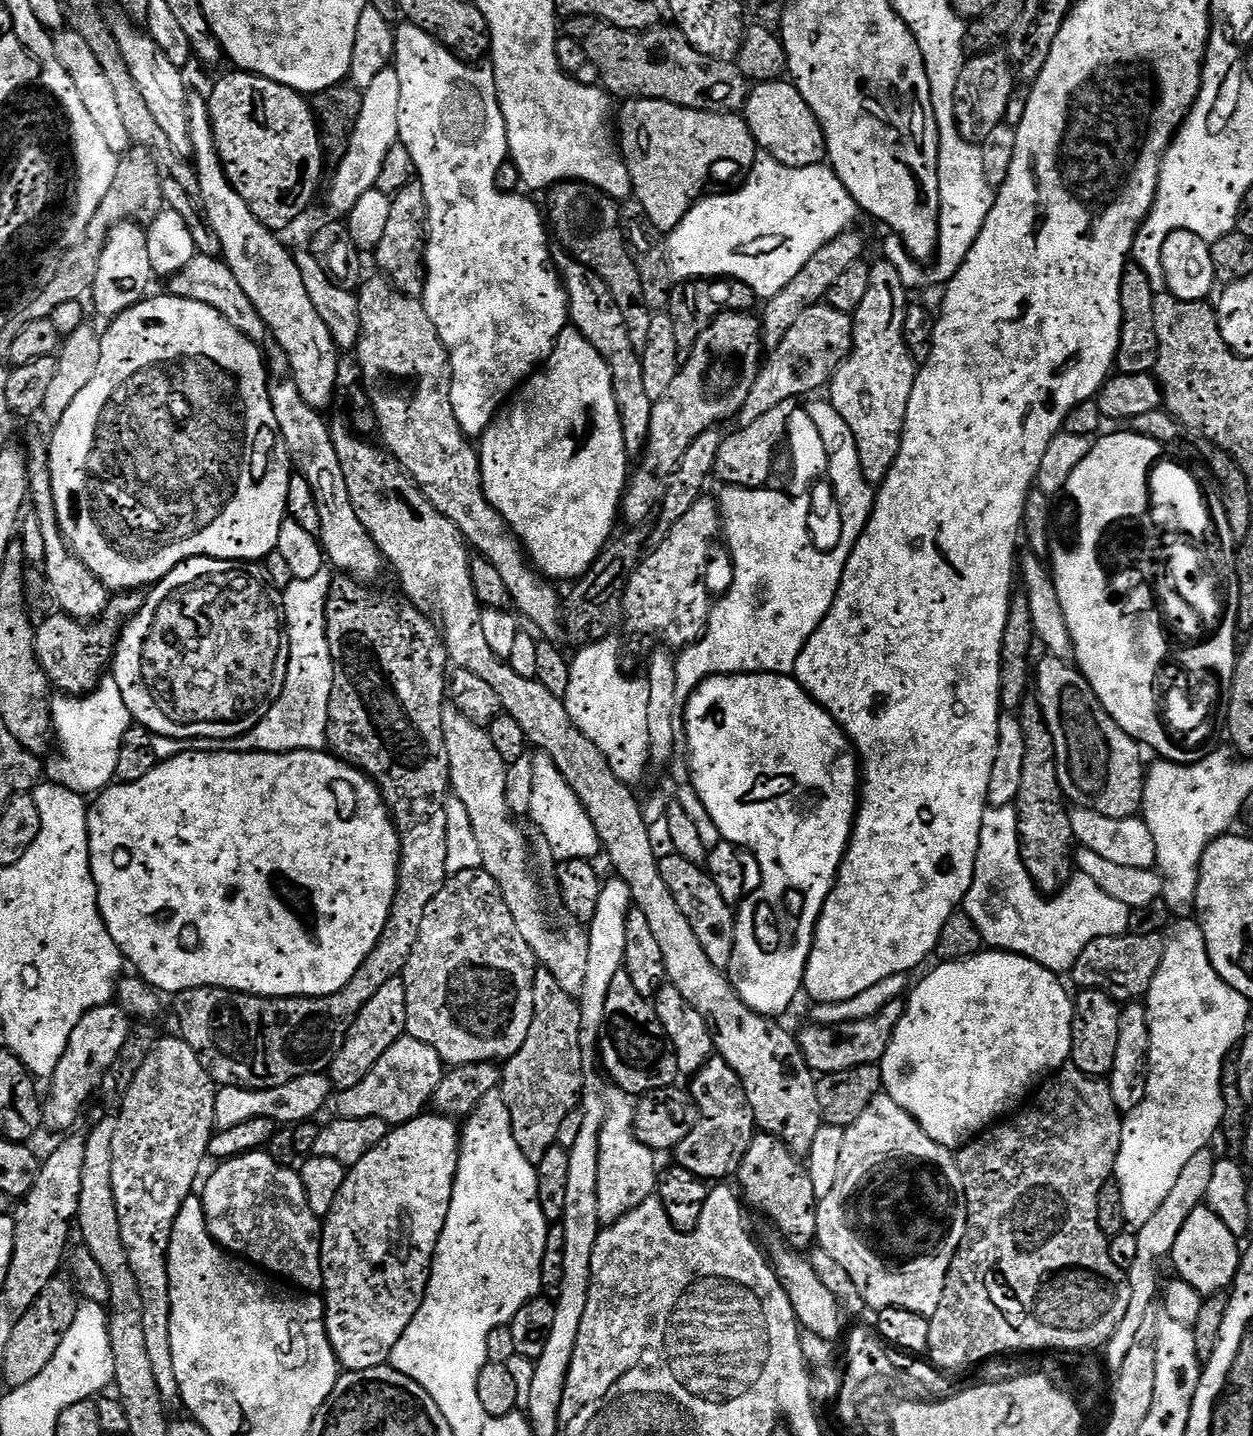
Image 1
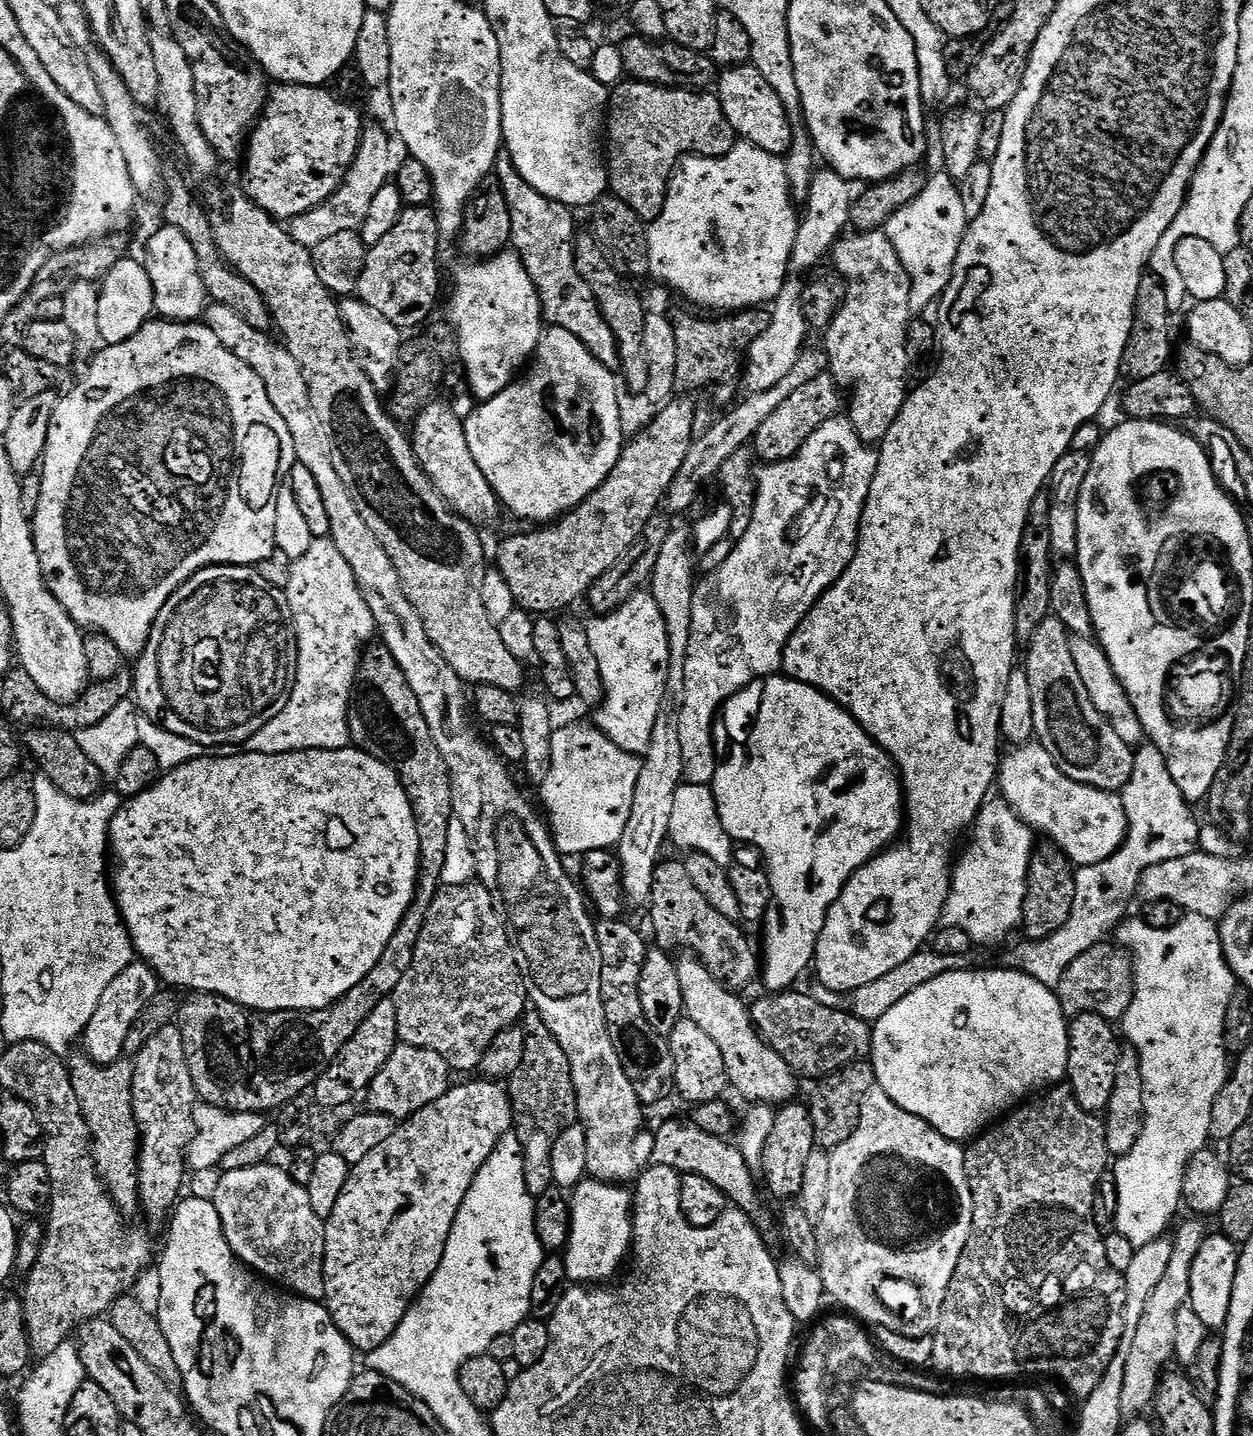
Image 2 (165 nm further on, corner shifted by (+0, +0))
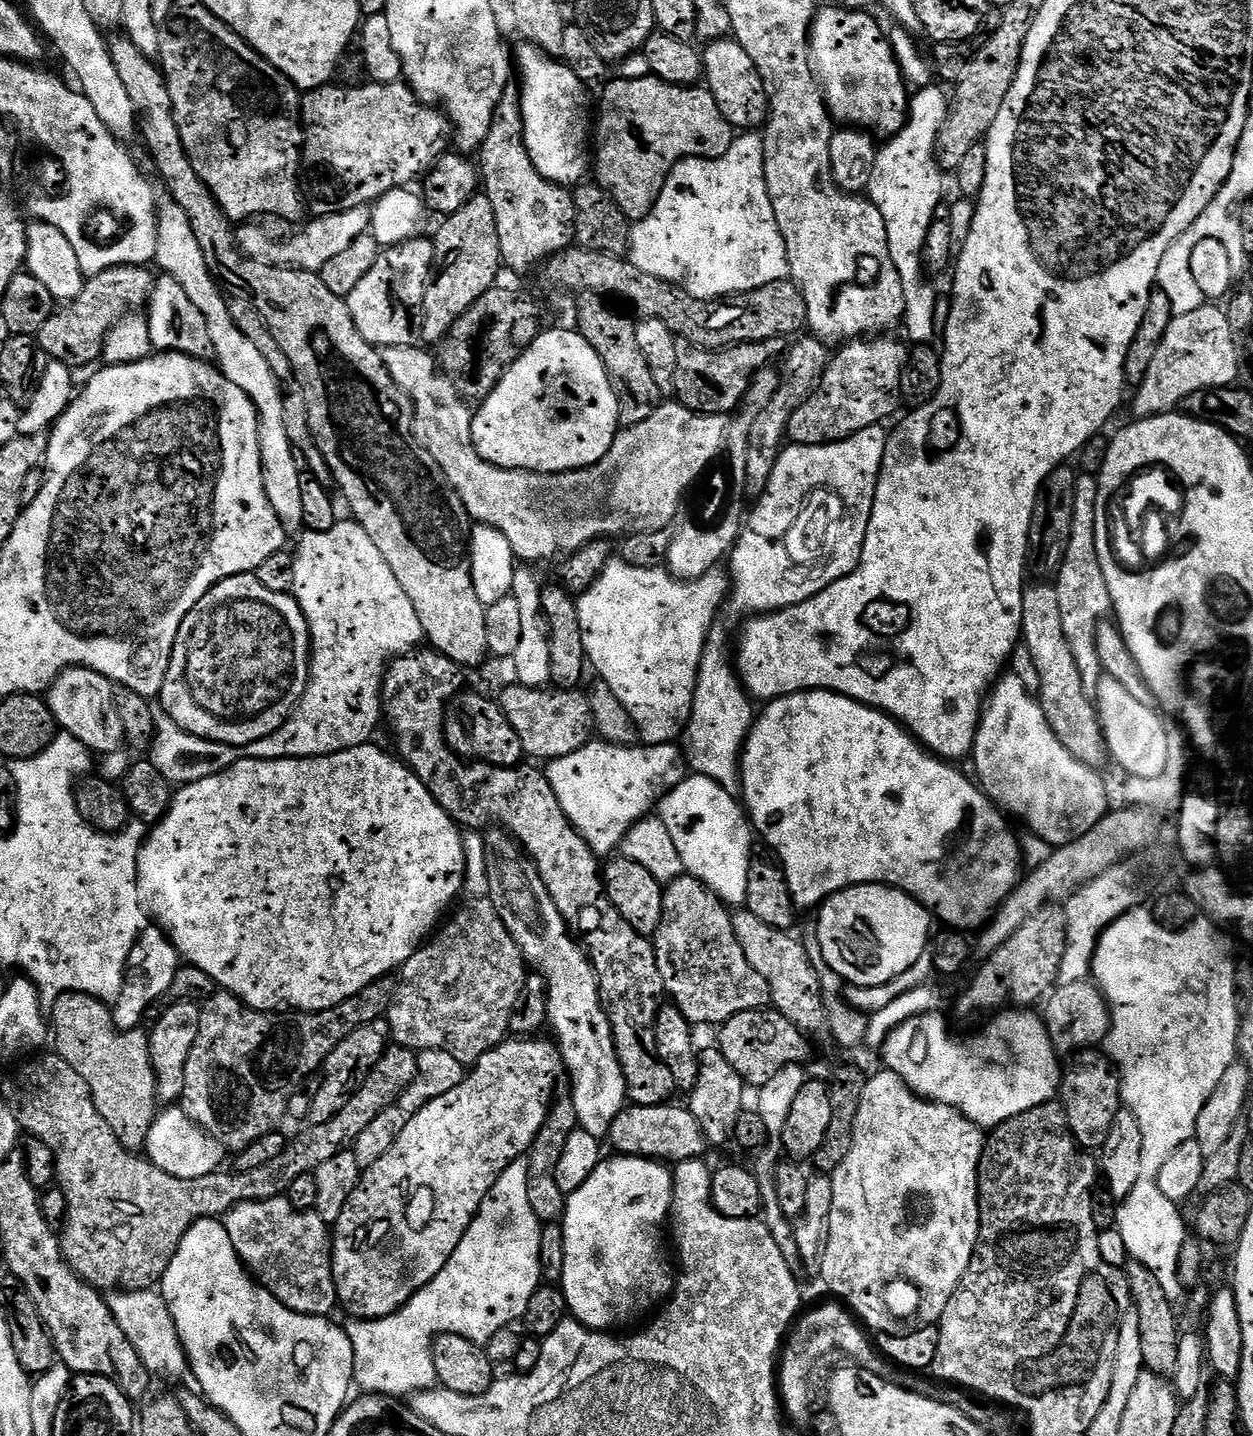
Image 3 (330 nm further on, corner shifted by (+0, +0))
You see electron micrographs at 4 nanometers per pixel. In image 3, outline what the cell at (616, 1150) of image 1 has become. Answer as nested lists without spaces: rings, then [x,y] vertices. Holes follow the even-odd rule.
[[[499,826],[483,833],[488,875],[488,895],[498,910],[510,938],[544,980],[548,997],[548,1024],[551,1035],[564,1059],[564,1072],[572,1083],[570,1099],[579,1131],[594,1134],[603,1141],[614,1118],[626,1107],[628,1087],[612,1041],[612,1027],[600,1005],[600,987],[587,952],[562,918],[554,898],[542,882],[535,864],[525,856],[520,845]]]

